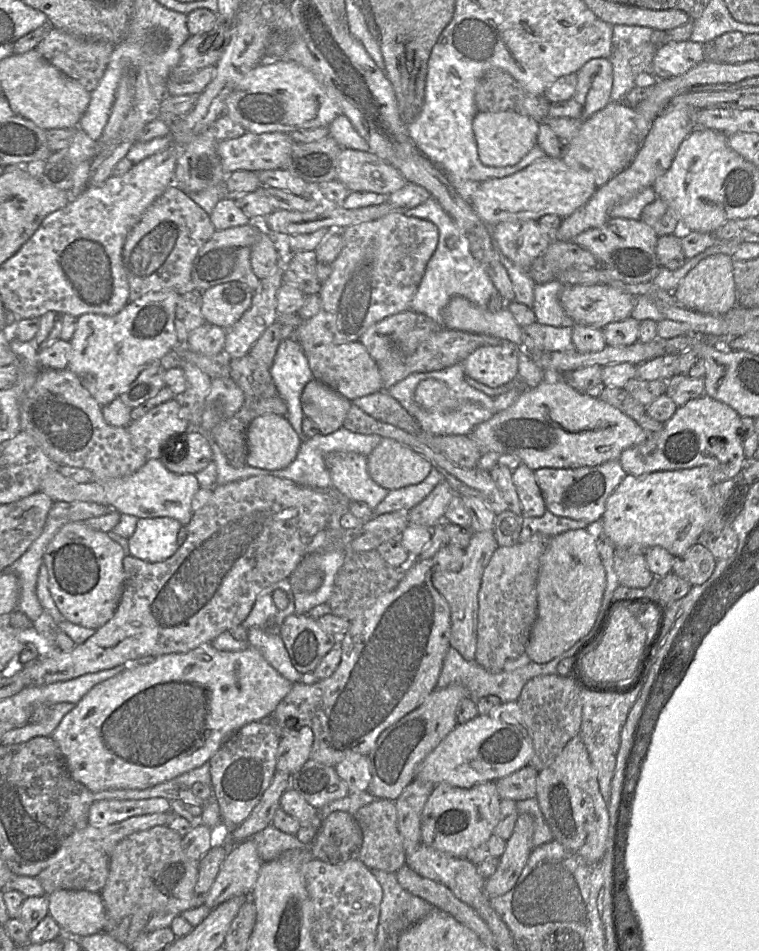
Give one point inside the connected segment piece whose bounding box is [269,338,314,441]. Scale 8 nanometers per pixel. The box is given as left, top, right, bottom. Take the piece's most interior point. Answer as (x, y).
(290, 371)

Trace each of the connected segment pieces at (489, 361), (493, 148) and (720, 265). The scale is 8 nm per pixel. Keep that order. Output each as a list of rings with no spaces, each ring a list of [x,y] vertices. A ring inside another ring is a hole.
[[[511,342],[479,347],[463,361],[464,372],[486,386],[503,386],[518,377],[517,348]]]
[[[512,111],[478,112],[473,120],[473,133],[478,156],[483,165],[506,167],[518,163],[536,144],[540,123]]]
[[[716,254],[701,260],[671,293],[680,305],[707,314],[724,314],[737,305],[738,292],[733,277],[733,257]]]

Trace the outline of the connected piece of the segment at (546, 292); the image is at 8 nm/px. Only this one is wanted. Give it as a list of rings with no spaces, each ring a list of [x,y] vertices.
[[[556,280],[535,285],[531,308],[538,323],[554,327],[575,325],[574,321],[565,313],[559,301],[560,293],[564,287],[563,283]]]

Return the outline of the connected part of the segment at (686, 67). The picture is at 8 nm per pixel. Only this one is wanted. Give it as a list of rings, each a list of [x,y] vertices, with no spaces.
[[[690,39],[681,42],[665,42],[658,46],[652,70],[660,80],[682,75],[704,60],[706,60],[704,44]]]

